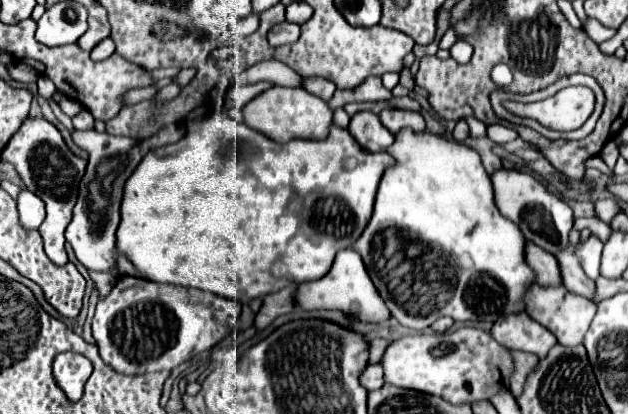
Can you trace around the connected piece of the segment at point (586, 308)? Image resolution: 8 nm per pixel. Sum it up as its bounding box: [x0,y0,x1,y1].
[523,283,597,347]

